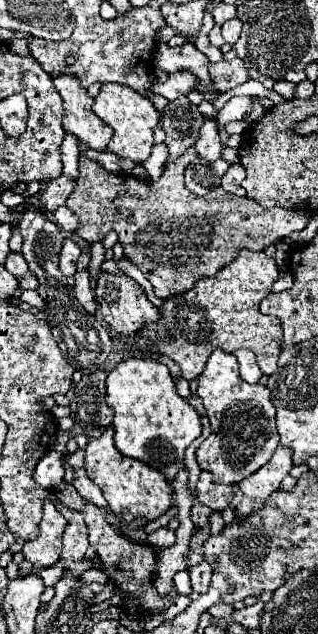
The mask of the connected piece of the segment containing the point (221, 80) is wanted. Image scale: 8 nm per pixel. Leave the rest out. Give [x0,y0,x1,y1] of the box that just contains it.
[208,59,248,93]

